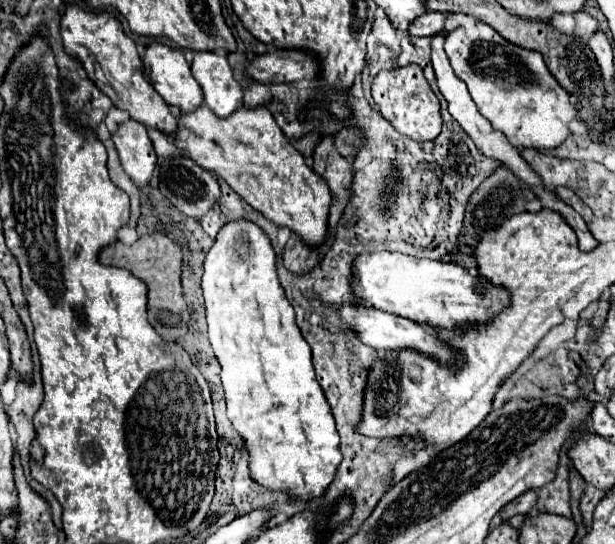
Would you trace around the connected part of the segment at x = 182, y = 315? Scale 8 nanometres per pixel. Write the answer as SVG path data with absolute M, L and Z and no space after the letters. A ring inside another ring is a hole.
M163 233L139 237L133 245L123 245L121 241L115 241L113 245L105 247L99 253L99 261L113 265L113 267L123 267L147 283L147 287L149 287L149 303L147 303L149 323L157 333L161 333L163 339L177 341L179 337L183 337L187 333L189 309L187 309L187 303L183 299L183 289L181 289L183 251L175 241L171 241Z

